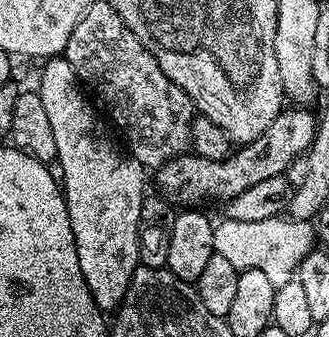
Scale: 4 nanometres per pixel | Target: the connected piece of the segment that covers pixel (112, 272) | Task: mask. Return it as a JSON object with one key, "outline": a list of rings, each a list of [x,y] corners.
{"outline":[[[65,57],[50,58],[42,66],[45,67],[41,70],[39,93],[55,135],[57,160],[63,164],[61,185],[67,216],[71,216],[71,232],[75,232],[79,268],[98,308],[113,312],[127,294],[132,274],[141,260],[137,225],[139,208],[147,193],[147,170],[122,149],[116,137],[109,135],[110,127],[103,121],[98,107],[85,99],[86,87]]]}

